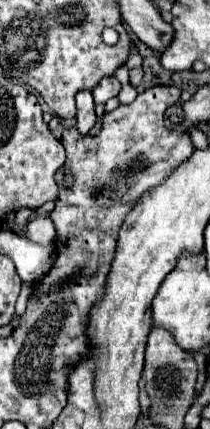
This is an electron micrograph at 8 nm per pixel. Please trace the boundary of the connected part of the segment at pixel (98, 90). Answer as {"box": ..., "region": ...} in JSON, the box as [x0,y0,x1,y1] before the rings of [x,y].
{"box":[92,76,120,104],"region":[[[114,76],[102,78],[94,88],[92,88],[92,96],[94,96],[94,104],[106,104],[110,98],[114,98],[120,92],[120,82]]]}

